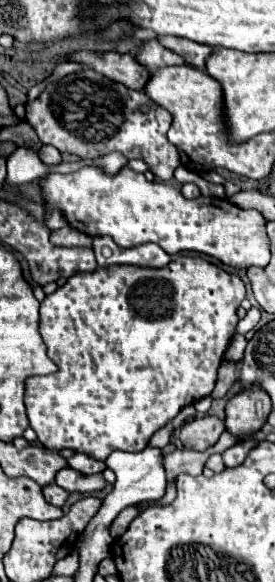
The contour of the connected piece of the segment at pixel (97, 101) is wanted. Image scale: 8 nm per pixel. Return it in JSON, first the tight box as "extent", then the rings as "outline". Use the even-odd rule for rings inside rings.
{"extent":[26,68,180,180],"outline":[[[90,68],[50,82],[36,100],[26,104],[26,122],[34,128],[42,144],[52,144],[60,152],[70,152],[80,158],[100,158],[110,152],[122,152],[126,158],[144,160],[158,180],[172,180],[174,170],[180,166],[178,150],[166,138],[172,122],[170,112],[154,104],[142,90],[130,90],[124,84],[114,82]]]}

